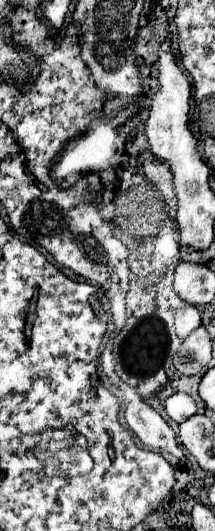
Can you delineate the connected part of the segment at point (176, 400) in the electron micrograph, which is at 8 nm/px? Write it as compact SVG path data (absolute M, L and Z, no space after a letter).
M175 393L165 401L165 411L175 423L183 423L187 417L197 413L197 403L187 393Z

